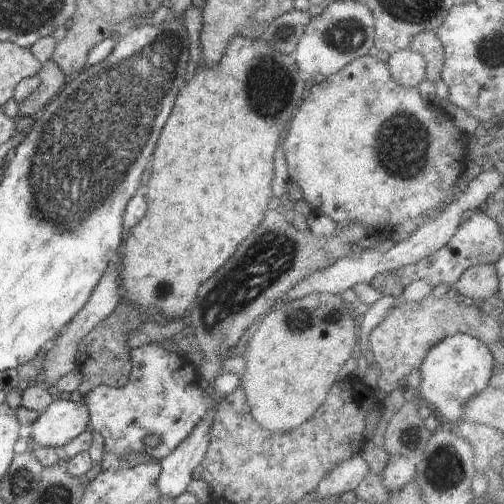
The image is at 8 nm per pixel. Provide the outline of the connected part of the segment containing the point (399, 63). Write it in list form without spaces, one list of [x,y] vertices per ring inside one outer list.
[[[409,48],[389,55],[387,63],[393,79],[402,88],[418,88],[420,83],[425,79],[427,62],[421,54],[412,52]]]

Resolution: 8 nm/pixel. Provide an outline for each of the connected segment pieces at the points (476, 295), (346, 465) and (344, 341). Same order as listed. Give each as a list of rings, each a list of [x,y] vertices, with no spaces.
[[[474,265],[459,276],[452,285],[454,293],[464,294],[464,301],[485,301],[497,296],[499,292],[499,278],[495,265]]]
[[[360,456],[349,458],[334,467],[320,482],[311,495],[315,502],[338,498],[344,492],[356,490],[367,472],[372,471],[369,464]]]
[[[312,293],[306,298],[288,302],[280,310],[265,314],[252,324],[240,352],[246,359],[246,370],[239,376],[242,376],[240,384],[246,392],[250,412],[260,426],[268,428],[270,432],[288,432],[306,422],[324,402],[338,371],[359,346],[359,338],[354,329],[354,314],[346,307],[345,300],[341,295]]]

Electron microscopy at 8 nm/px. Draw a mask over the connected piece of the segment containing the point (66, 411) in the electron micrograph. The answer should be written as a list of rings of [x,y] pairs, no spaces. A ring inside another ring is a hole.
[[[55,398],[53,403],[34,421],[32,436],[41,447],[58,448],[89,430],[90,413],[86,403]]]

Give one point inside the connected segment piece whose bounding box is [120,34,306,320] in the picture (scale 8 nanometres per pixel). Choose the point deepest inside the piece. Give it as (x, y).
(211, 178)

